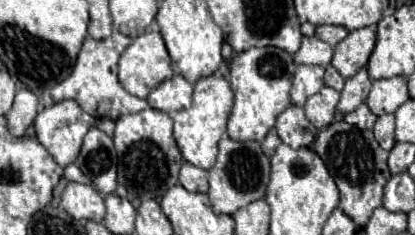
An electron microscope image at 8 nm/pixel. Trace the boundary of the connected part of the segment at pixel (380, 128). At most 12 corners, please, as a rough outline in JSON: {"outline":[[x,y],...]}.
{"outline":[[380,115],[376,141],[390,151],[396,143],[394,115]]}

